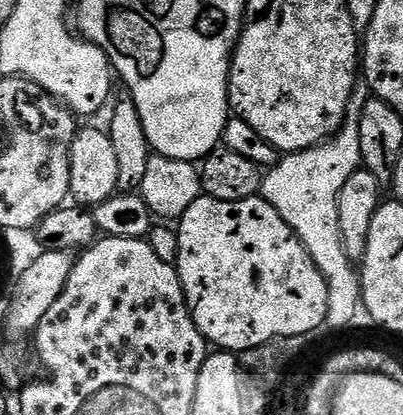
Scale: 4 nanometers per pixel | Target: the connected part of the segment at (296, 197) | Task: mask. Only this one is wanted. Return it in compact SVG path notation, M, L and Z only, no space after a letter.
M357 86L356 92L352 94L352 100L348 106L348 117L344 121L343 127L336 132L330 139L325 139L316 147L311 147L305 151L294 151L285 154L275 167L265 174L264 185L262 188L262 198L294 229L294 233L302 241L302 245L310 253L314 265L322 273L326 281L328 290L328 321L327 326L348 327L356 319L356 314L361 314L362 304L360 301L360 276L354 266L354 260L346 253L342 245L342 229L338 225L338 197L342 193L342 185L350 181L350 173L361 170L364 158L362 157L362 145L360 144L360 114L370 97L367 86Z

